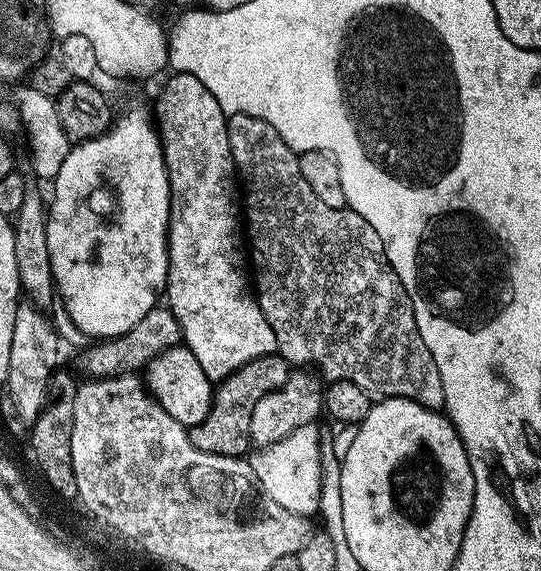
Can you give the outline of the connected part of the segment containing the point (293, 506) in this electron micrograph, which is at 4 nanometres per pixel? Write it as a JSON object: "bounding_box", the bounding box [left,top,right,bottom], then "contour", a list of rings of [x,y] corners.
{"bounding_box":[247,424,321,516],"contour":[[[313,424],[295,428],[291,436],[260,447],[247,458],[264,497],[292,514],[313,516],[321,506],[321,434],[317,428]]]}

